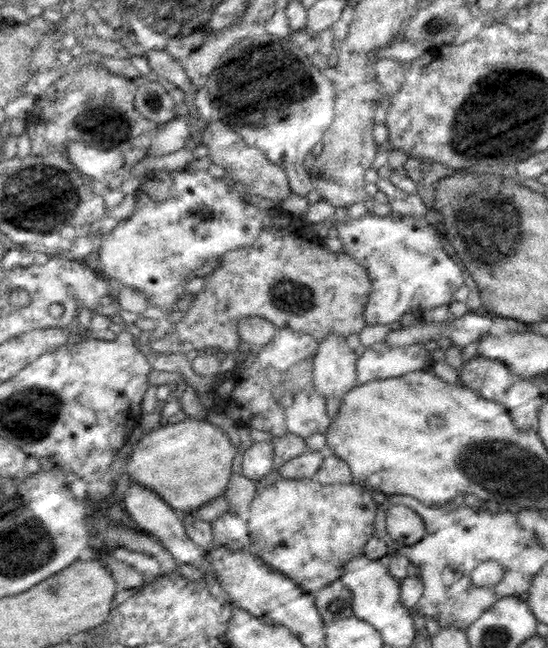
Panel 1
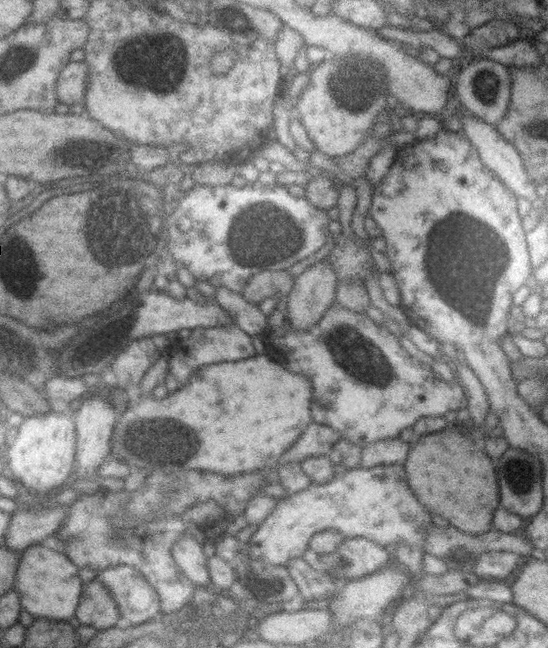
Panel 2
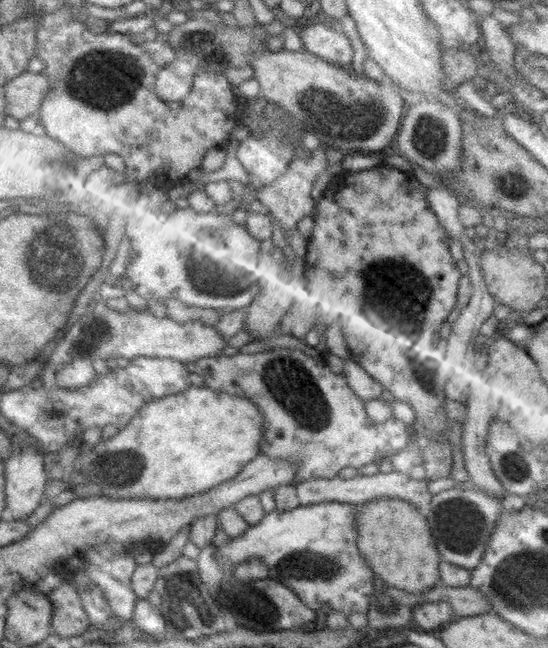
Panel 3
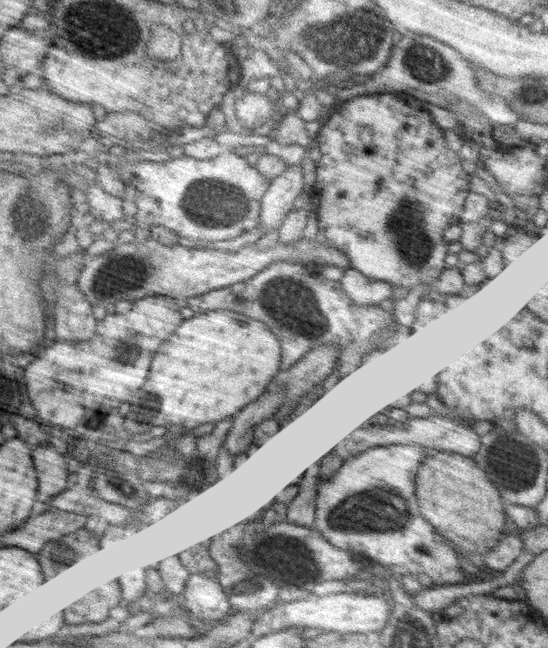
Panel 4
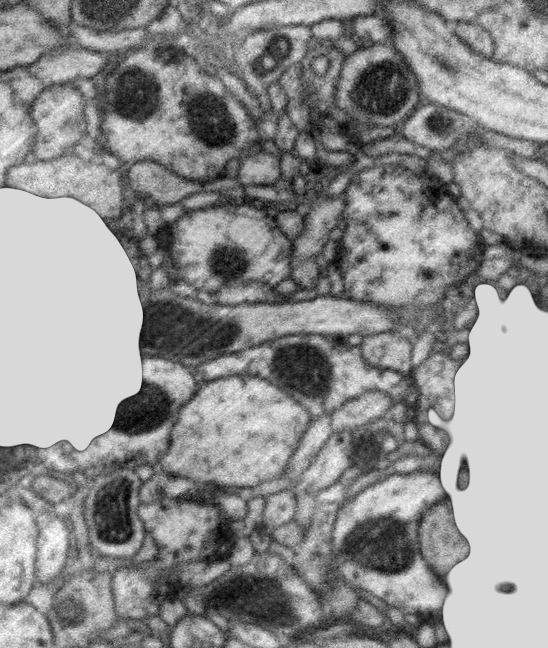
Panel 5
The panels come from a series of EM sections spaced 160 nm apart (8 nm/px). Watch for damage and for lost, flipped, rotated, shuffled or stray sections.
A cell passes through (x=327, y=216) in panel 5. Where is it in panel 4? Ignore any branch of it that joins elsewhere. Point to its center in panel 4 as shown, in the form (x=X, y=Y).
(x=279, y=199)

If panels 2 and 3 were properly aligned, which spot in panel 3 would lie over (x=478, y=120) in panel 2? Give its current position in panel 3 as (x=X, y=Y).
(x=416, y=160)

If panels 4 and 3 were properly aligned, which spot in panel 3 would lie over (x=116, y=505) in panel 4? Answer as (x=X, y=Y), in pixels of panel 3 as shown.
(x=86, y=552)

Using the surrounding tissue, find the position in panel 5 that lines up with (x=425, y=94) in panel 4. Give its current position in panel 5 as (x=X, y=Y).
(x=440, y=156)

